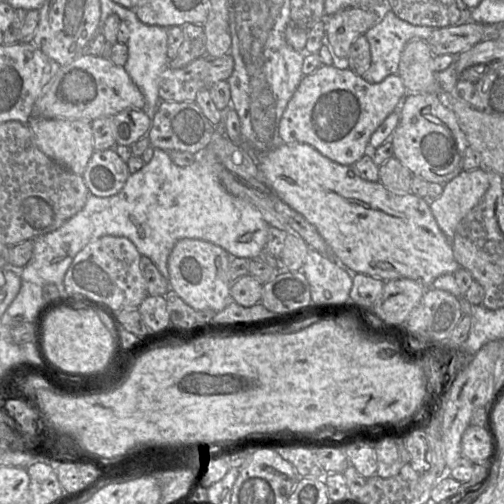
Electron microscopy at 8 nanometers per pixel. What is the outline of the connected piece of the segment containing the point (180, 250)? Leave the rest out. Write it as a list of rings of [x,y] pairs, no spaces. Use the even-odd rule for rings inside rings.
[[[182,239],[173,247],[168,258],[169,285],[194,310],[213,310],[218,313],[230,305],[229,255],[221,247],[198,239]]]

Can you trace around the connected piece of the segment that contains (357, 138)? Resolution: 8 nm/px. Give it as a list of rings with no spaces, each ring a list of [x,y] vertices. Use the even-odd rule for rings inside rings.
[[[325,66],[305,75],[279,123],[284,143],[302,143],[341,165],[353,165],[367,154],[371,135],[400,106],[407,90],[398,74],[375,84],[367,82],[351,69]]]

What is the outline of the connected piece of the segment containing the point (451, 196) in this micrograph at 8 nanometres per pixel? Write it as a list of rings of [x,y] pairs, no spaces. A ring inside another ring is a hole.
[[[488,168],[462,171],[444,187],[440,197],[430,202],[431,212],[452,244],[460,221],[481,201],[489,188]]]

